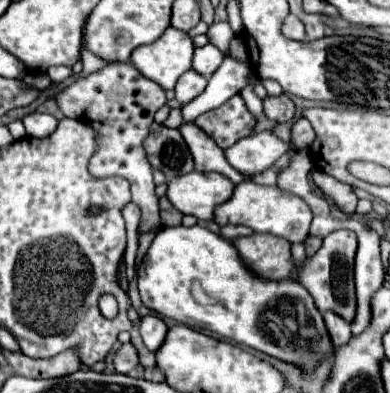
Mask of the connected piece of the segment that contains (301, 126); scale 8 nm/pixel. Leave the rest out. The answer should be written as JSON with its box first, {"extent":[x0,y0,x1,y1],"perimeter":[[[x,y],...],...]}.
{"extent":[292,119,314,149],"perimeter":[[[296,119],[294,127],[292,127],[292,142],[297,149],[310,147],[314,141],[314,129],[310,125],[310,121],[306,119]]]}

